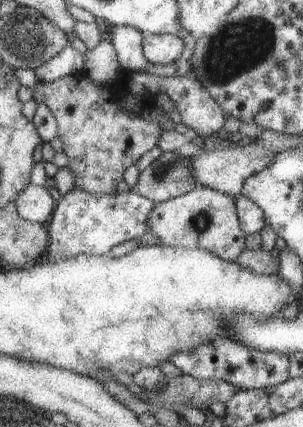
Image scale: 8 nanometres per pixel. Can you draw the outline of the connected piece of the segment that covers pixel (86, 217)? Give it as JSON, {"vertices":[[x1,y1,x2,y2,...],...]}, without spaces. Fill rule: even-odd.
{"vertices":[[72,188,63,193,49,220,50,248,44,260,54,263,83,253,110,255,111,250,125,240,136,240,151,231,149,217,156,206,155,201,139,196,133,190,117,195,94,195,83,189]]}

